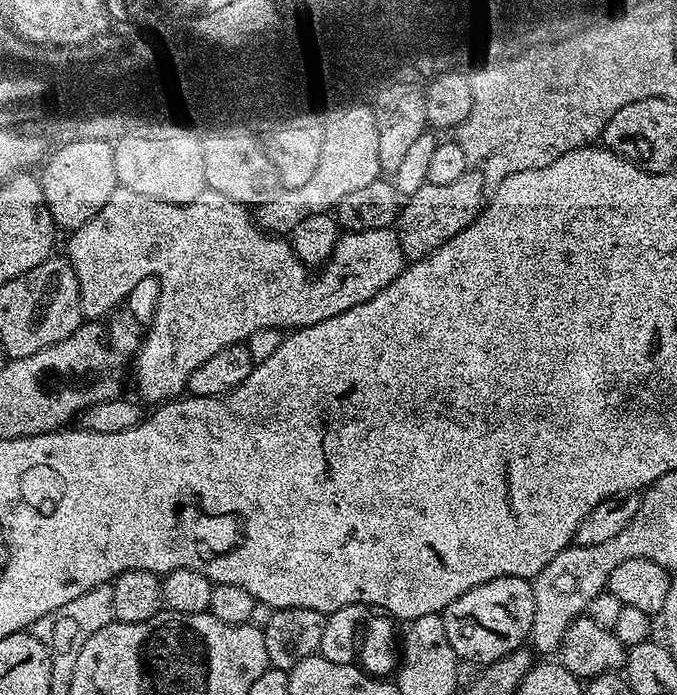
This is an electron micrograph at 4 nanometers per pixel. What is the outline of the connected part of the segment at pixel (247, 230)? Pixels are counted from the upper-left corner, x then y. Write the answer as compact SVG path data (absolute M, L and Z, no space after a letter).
M117 186L114 194L110 194L106 206L102 206L102 210L98 214L94 214L94 218L90 218L90 222L86 222L81 228L75 229L69 236L72 237L68 240L66 258L74 266L74 274L78 274L80 310L85 317L104 318L109 314L115 313L123 305L120 303L147 276L157 276L160 279L160 301L156 304L156 317L152 320L152 329L149 330L148 337L146 335L143 337L140 350L134 357L136 388L140 391L141 396L139 396L139 399L141 401L149 400L152 406L159 406L173 398L179 397L187 389L188 380L194 374L194 370L198 370L198 366L202 366L202 362L206 362L206 358L214 358L214 354L218 354L218 350L226 350L226 346L231 344L247 342L250 334L254 334L254 330L262 330L263 328L295 330L297 328L305 328L306 326L314 326L318 322L334 318L338 314L342 314L346 310L350 310L354 306L374 298L374 294L378 294L386 286L390 286L390 282L394 282L394 278L398 278L406 267L406 257L395 231L392 228L383 228L382 230L344 232L339 242L337 242L328 263L317 271L320 273L317 276L308 276L308 272L310 272L309 265L303 264L298 259L291 243L283 235L273 234L261 228L256 223L253 213L245 205L226 198L226 194L218 194L211 190L205 191L204 195L189 204L171 204L170 202L162 202L154 198L146 198L146 194L134 194L134 190Z

